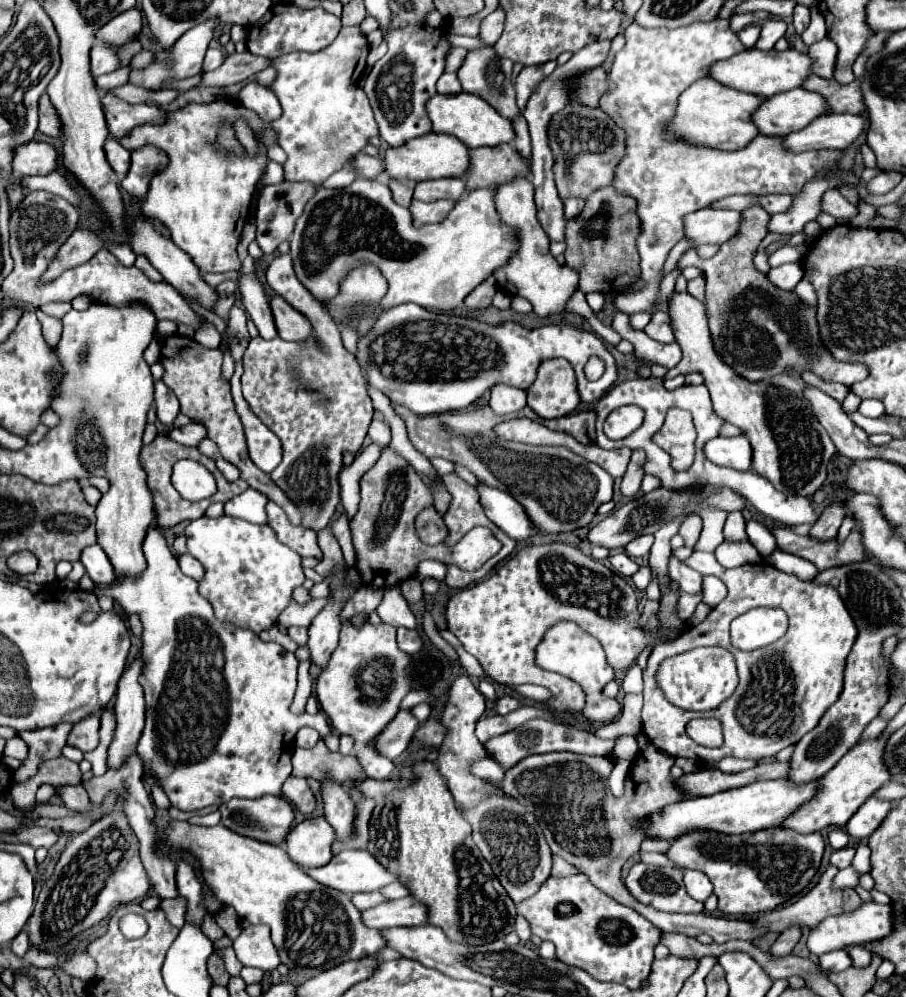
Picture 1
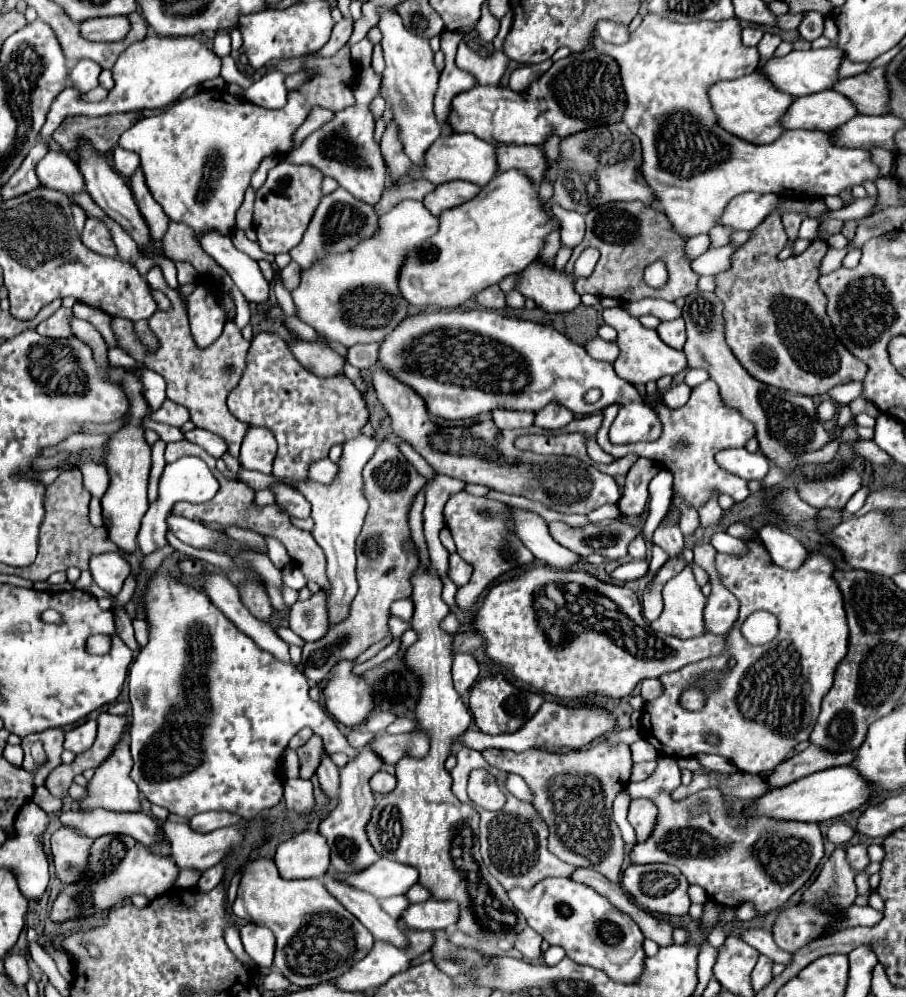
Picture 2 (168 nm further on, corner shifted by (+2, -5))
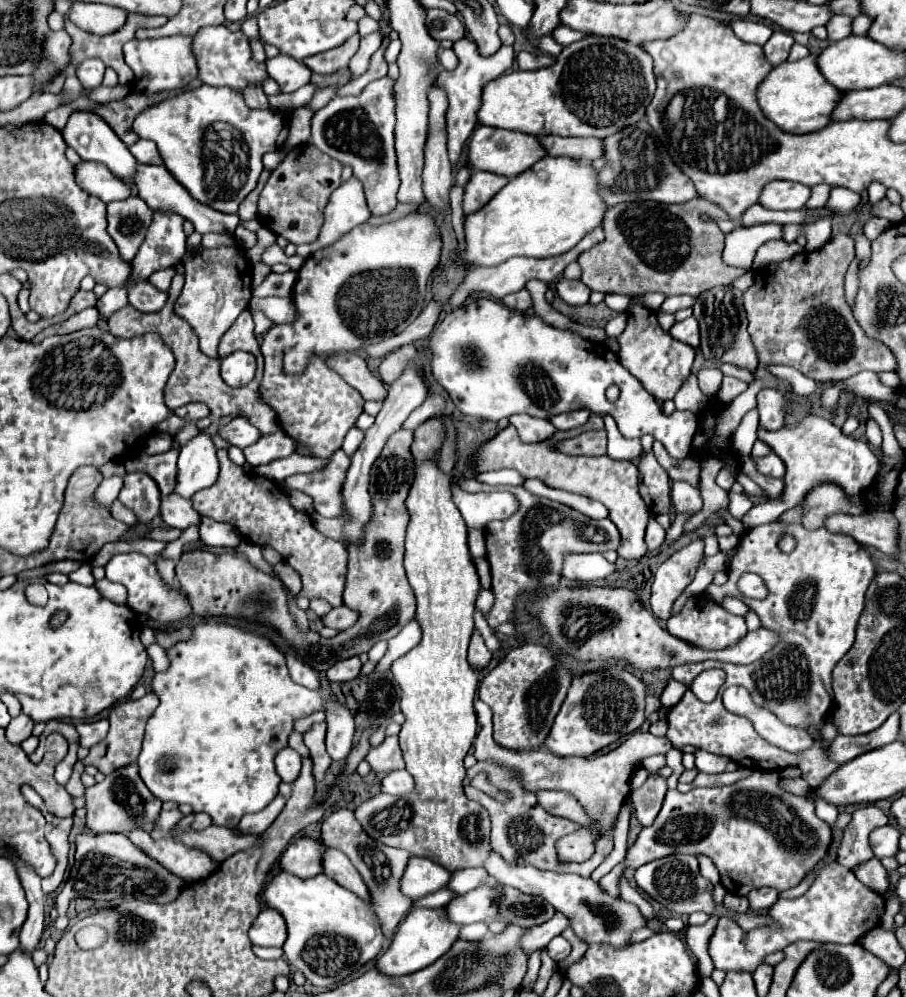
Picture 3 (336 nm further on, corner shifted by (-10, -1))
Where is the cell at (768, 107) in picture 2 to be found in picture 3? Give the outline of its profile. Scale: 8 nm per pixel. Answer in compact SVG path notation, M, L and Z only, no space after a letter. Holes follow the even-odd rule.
M808 55L800 61L784 61L774 67L768 77L758 85L758 103L764 115L774 121L780 129L790 133L812 133L828 123L832 123L832 111L836 103L842 99L842 91L830 85L822 73L818 73L816 55Z

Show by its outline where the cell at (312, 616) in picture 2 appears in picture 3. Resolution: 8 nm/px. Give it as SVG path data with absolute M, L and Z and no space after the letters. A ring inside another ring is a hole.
M342 605L342 607L332 609L322 621L324 621L326 627L332 627L332 629L342 631L342 629L348 629L350 625L354 625L354 621L358 621L358 611L348 609L346 605Z

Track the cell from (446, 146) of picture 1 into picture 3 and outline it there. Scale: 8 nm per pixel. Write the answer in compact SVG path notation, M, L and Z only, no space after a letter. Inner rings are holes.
M480 125L474 131L470 139L470 147L468 147L468 163L474 169L498 173L504 177L516 177L518 173L524 173L546 155L548 153L540 145L540 137L522 133L522 131L508 131L508 129L496 129L496 127L486 127L486 125Z

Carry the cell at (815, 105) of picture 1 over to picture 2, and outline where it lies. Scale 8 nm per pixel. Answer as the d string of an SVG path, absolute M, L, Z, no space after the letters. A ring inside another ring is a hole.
M822 91L822 93L814 93L814 95L806 95L806 97L798 97L792 101L790 109L782 115L782 129L808 129L808 131L832 131L836 127L840 127L842 123L846 123L848 119L852 119L856 115L854 105L840 93L836 91Z

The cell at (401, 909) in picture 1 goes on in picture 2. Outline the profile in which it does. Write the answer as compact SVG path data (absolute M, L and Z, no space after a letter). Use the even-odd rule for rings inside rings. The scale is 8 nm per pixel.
M428 899L424 903L410 905L402 911L400 921L414 931L436 931L452 929L458 917L456 901L436 901Z

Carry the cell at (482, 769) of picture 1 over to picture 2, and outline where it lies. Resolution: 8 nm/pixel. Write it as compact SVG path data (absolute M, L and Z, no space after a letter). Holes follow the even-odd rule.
M508 773L508 775L506 775L504 785L506 785L506 789L508 789L514 797L518 797L518 799L522 799L522 801L532 801L532 793L528 791L526 783L524 783L518 775Z

